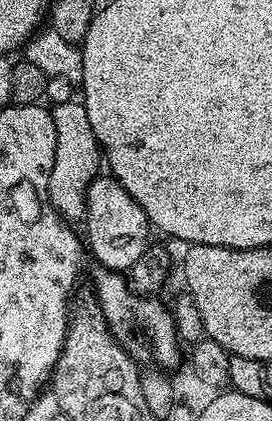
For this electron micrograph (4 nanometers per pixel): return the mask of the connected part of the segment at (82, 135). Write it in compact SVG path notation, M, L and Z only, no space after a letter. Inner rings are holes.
M73 100L52 106L51 112L54 132L58 132L58 148L54 148L54 168L50 168L46 201L61 218L76 224L84 216L88 185L101 173L102 151L94 136L94 128L90 128L90 119L86 116L83 101Z

